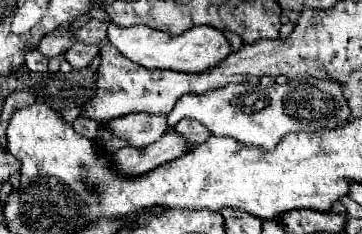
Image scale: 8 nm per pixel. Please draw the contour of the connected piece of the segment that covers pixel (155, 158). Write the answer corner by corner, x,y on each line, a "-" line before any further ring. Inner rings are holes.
168,130
168,134
164,134
164,138
142,146
142,148
122,148
116,154
112,154
112,162
124,172
124,174
144,174
160,164
166,164
170,160
180,158
182,154
186,154
188,148
194,148
194,144
190,140
186,140
182,134

